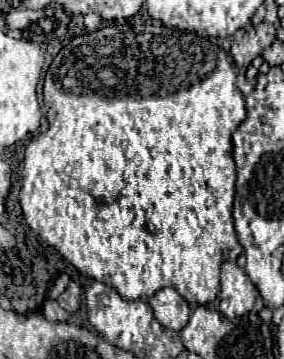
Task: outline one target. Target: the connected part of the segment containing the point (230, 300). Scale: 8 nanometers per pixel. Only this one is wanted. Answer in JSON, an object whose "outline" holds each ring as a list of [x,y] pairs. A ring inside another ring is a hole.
{"outline":[[[226,261],[222,265],[222,275],[220,275],[220,313],[226,315],[228,319],[240,317],[244,313],[250,313],[256,301],[256,289],[246,277],[246,273],[232,261]]]}

